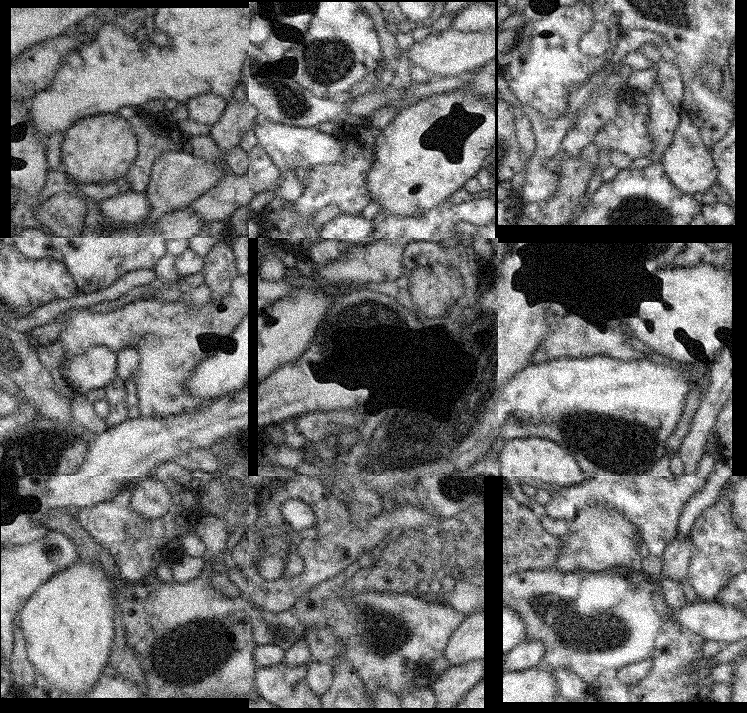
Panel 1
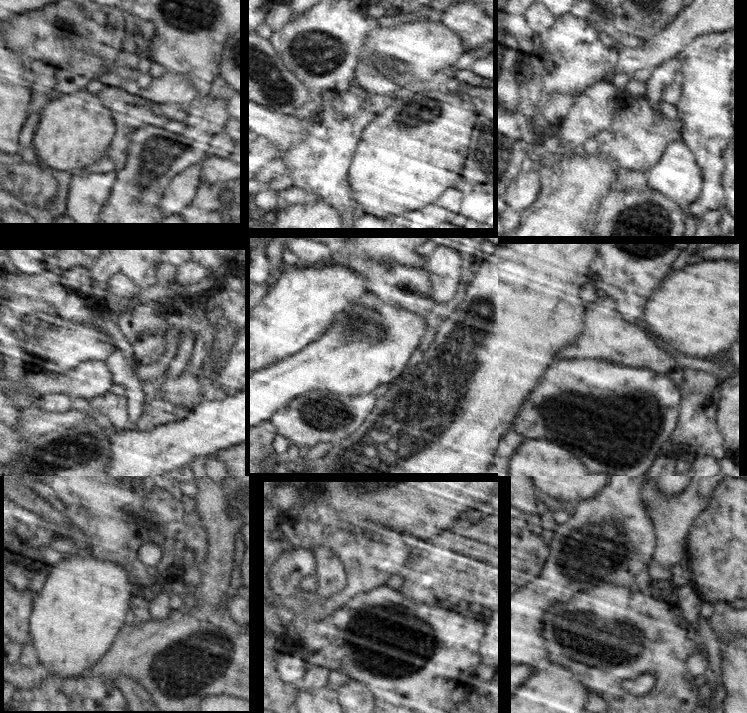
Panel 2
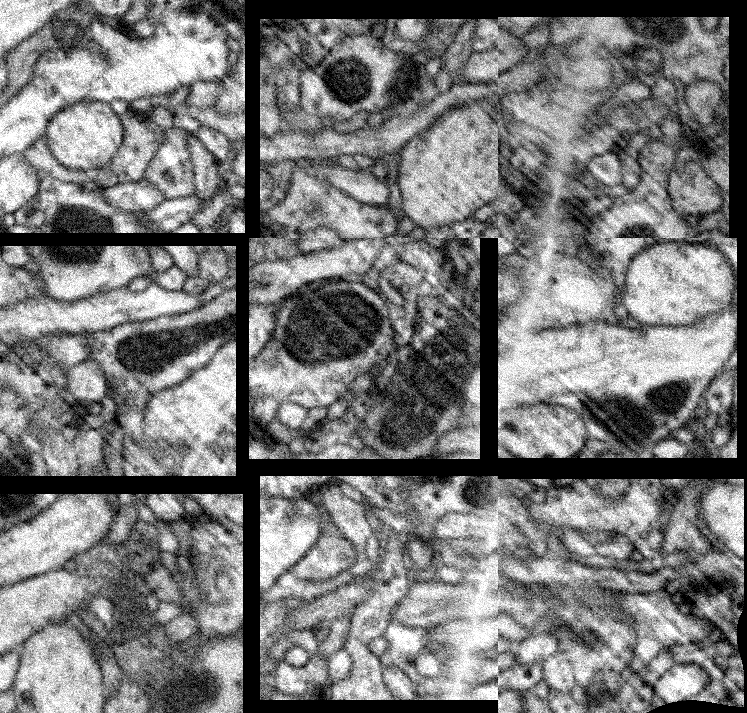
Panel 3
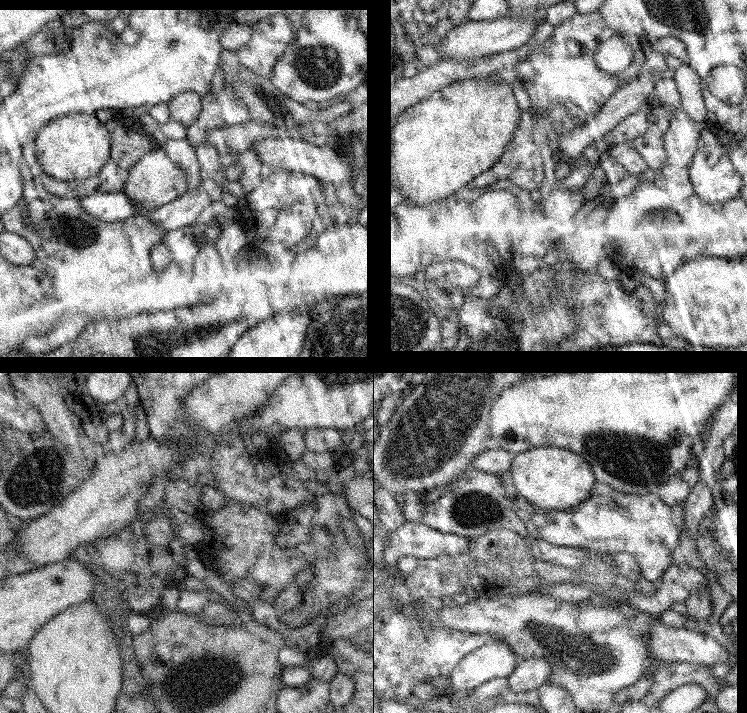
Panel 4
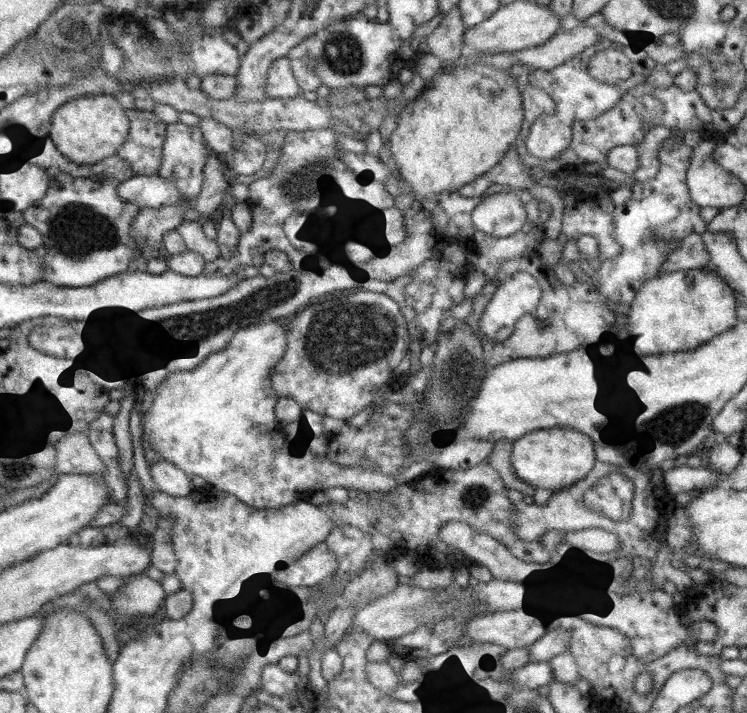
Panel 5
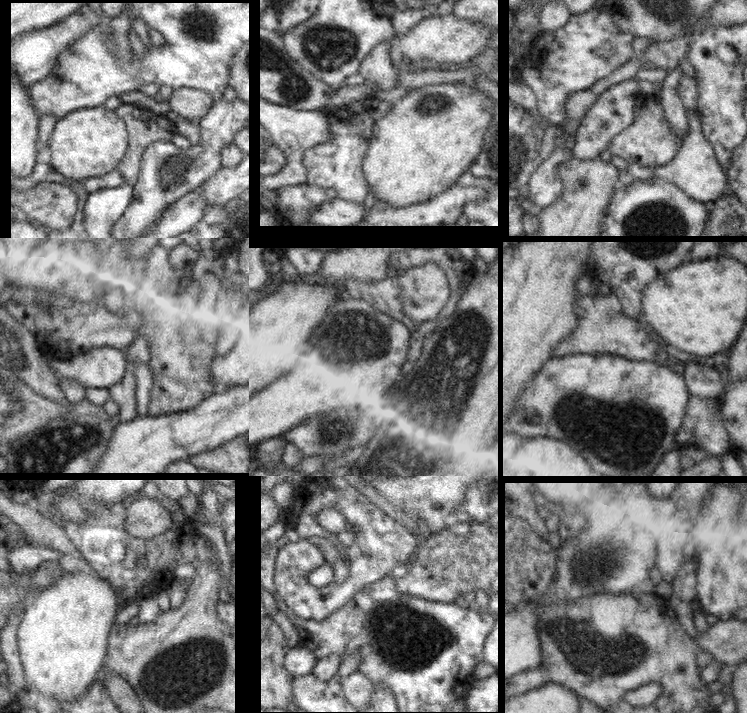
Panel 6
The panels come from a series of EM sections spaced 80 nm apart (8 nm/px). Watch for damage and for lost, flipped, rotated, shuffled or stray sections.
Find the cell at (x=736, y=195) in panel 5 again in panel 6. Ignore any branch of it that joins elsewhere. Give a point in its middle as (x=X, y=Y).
(x=694, y=169)

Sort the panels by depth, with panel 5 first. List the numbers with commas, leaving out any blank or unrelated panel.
5, 3, 4, 1, 6, 2

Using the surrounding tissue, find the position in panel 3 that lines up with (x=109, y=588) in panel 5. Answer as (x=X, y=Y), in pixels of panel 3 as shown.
(x=101, y=614)

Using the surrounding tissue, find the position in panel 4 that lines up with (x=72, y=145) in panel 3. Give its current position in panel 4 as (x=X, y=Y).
(x=61, y=152)

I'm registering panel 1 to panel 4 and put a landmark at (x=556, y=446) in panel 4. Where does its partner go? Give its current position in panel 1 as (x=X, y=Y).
(x=542, y=436)

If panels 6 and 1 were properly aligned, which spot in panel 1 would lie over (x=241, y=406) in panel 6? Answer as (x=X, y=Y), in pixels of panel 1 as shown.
(x=232, y=406)

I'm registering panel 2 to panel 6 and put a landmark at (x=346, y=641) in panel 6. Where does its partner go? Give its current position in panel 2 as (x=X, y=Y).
(x=340, y=646)

